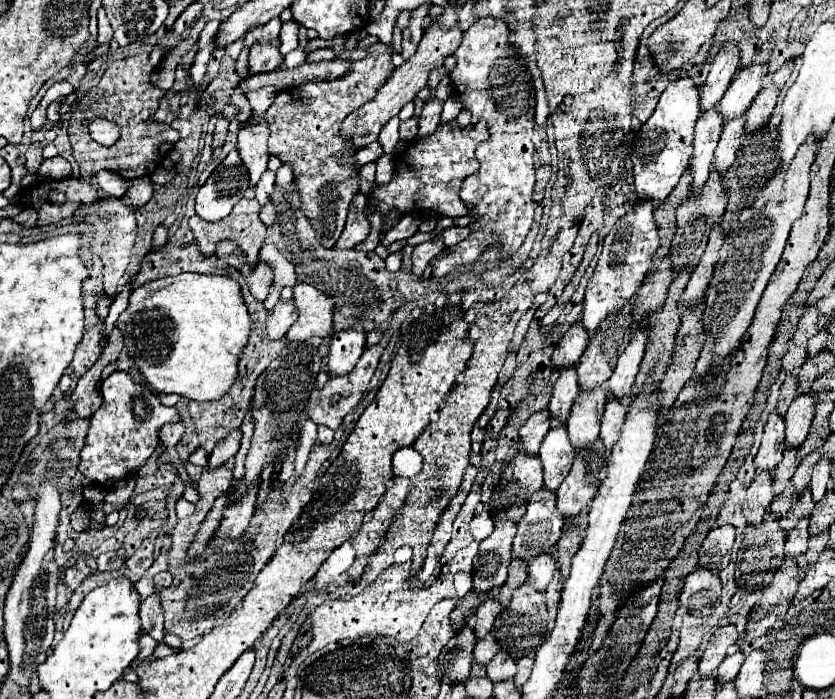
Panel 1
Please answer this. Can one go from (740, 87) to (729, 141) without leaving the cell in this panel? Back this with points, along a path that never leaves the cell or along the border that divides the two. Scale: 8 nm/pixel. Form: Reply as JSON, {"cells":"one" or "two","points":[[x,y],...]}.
{"cells":"two","points":[[723,126],[726,126],[727,122],[733,121],[735,118],[745,116]]}

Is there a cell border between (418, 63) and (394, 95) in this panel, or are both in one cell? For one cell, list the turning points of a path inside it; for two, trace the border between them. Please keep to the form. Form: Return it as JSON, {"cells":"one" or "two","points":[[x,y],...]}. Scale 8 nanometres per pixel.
{"cells":"one","points":[[404,80]]}

